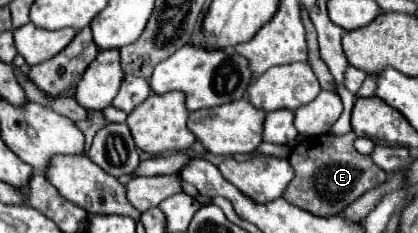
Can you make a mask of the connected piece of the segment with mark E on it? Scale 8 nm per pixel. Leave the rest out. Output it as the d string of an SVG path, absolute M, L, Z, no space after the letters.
M353 131L345 135L327 133L319 137L307 137L299 145L295 145L289 155L289 163L295 171L295 177L287 185L283 199L297 207L309 209L311 213L331 215L343 211L363 193L383 185L387 181L387 173L379 169L371 157L357 153L357 149L353 147L355 139L357 135Z

